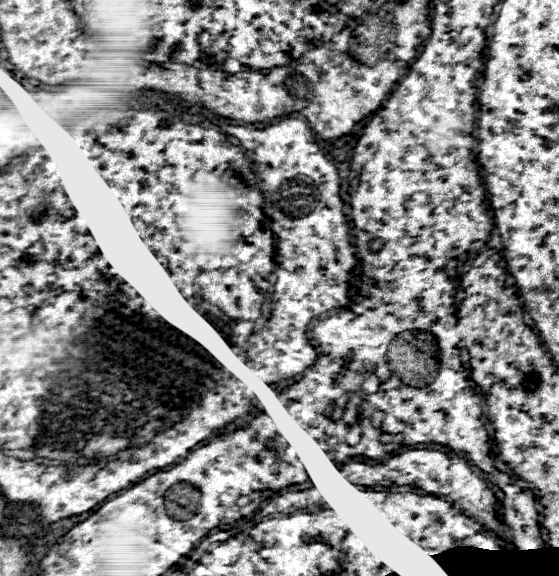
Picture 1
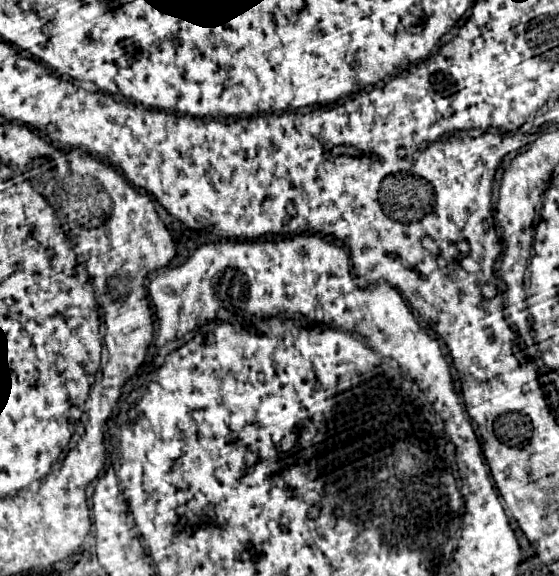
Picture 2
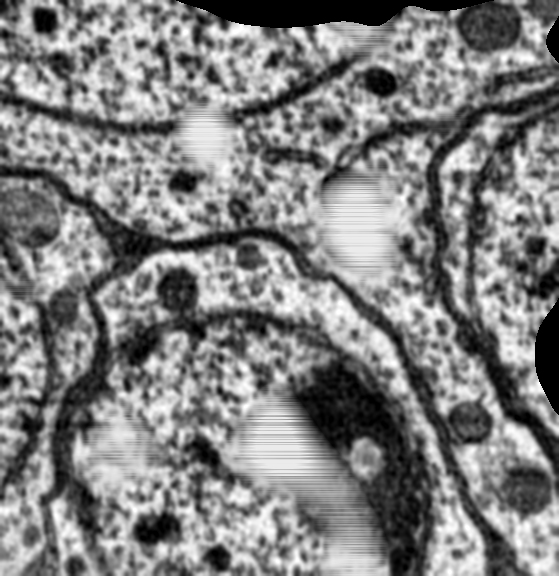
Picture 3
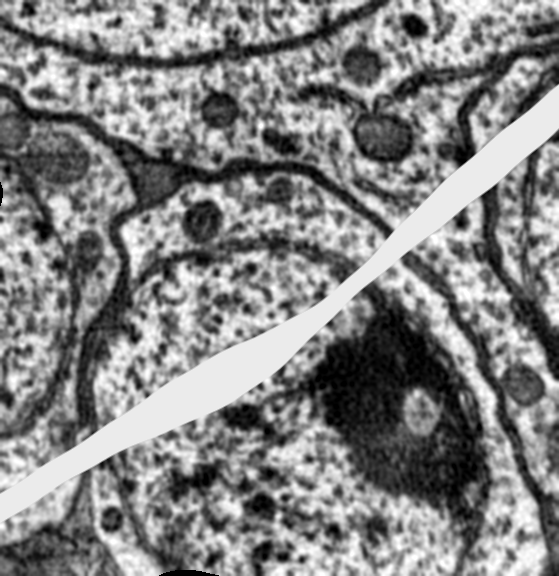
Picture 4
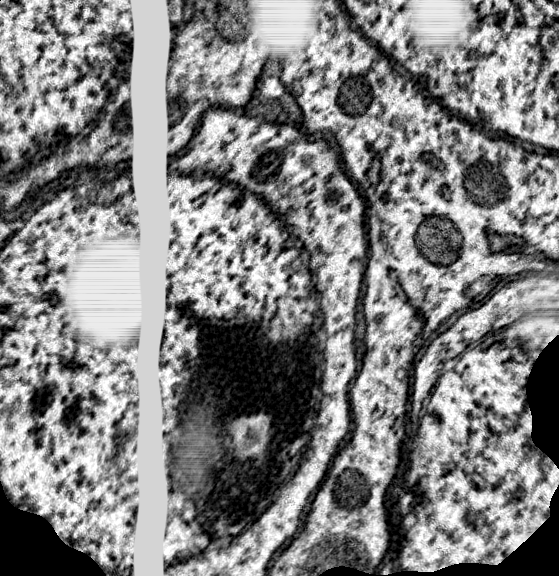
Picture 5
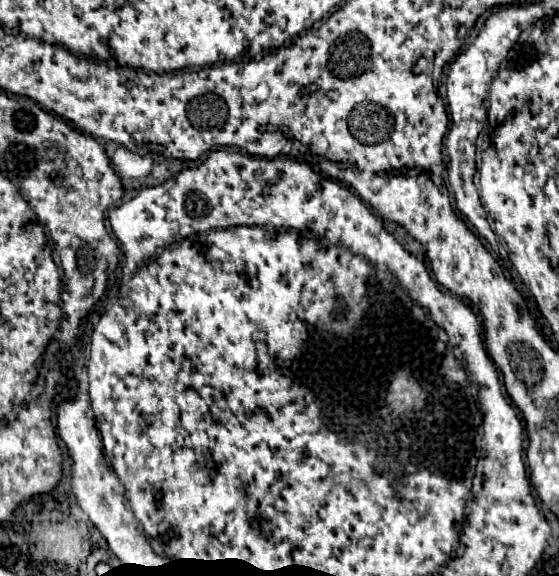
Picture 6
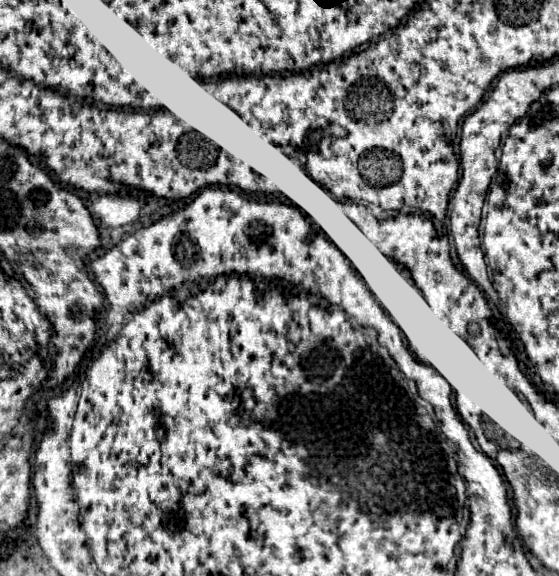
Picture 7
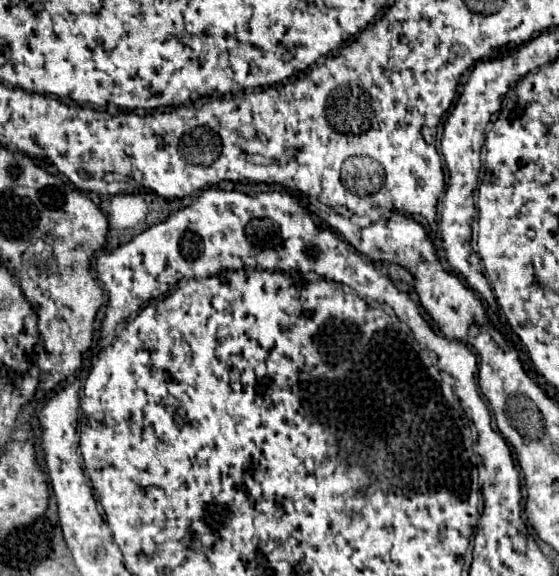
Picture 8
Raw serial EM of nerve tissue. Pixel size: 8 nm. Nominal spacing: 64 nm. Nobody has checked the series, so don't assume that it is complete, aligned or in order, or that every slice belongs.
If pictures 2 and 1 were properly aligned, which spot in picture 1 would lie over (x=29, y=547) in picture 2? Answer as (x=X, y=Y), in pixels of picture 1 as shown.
(x=18, y=26)

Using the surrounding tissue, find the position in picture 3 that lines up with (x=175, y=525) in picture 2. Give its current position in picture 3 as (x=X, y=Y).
(x=137, y=534)

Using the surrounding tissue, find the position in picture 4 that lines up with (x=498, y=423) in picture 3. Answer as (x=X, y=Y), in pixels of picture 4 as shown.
(x=548, y=382)

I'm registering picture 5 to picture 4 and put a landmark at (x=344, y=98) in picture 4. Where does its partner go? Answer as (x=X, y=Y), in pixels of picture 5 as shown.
(x=447, y=188)

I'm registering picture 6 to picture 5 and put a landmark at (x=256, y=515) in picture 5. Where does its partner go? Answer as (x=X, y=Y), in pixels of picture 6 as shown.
(x=477, y=436)

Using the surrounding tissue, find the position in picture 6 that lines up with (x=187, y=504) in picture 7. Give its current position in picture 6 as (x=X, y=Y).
(x=220, y=447)

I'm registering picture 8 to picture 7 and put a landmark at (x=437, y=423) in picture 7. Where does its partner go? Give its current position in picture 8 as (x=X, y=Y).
(x=456, y=401)

